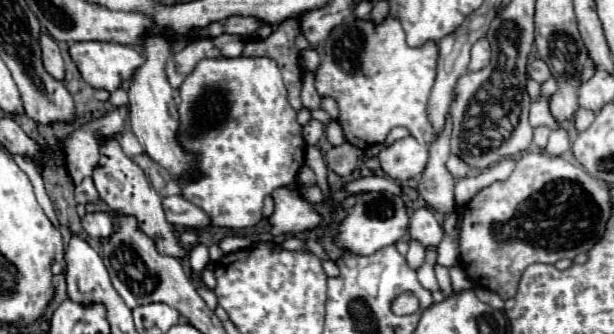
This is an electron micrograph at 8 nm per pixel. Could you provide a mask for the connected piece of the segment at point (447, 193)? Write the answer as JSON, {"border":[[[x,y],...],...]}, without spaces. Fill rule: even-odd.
{"border":[[[445,115],[445,129],[439,133],[439,137],[429,145],[429,161],[419,175],[417,191],[425,199],[427,207],[447,215],[455,211],[455,177],[447,171],[445,163],[451,155],[451,115]]]}

